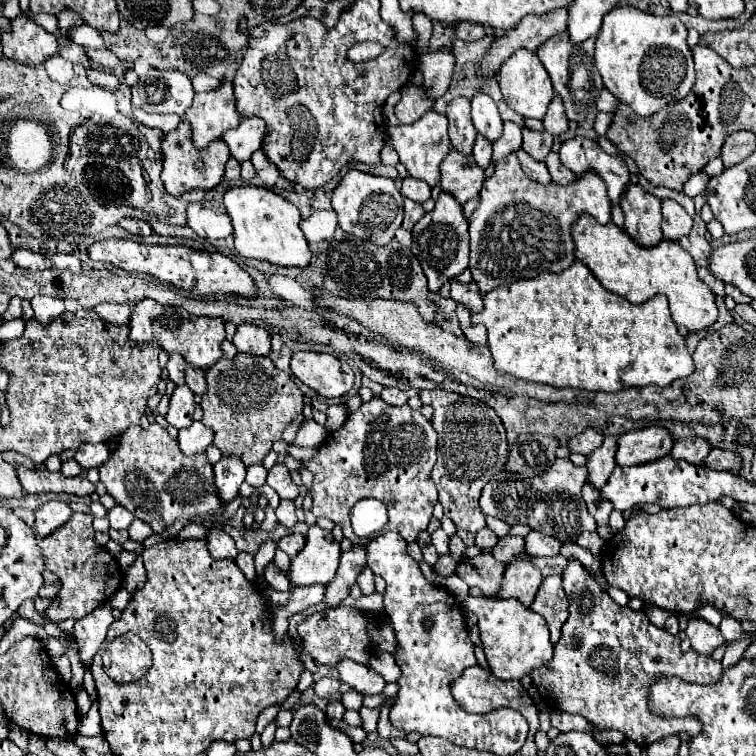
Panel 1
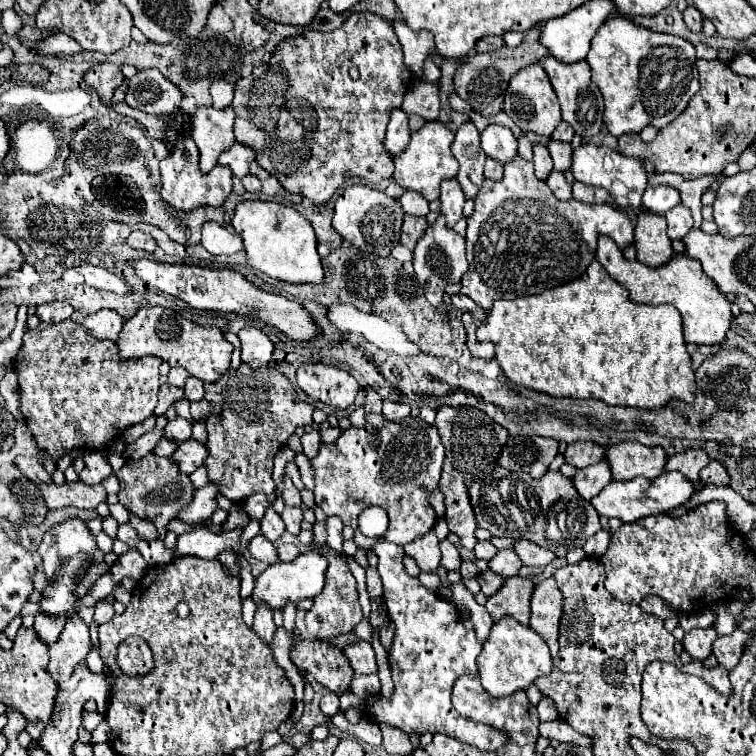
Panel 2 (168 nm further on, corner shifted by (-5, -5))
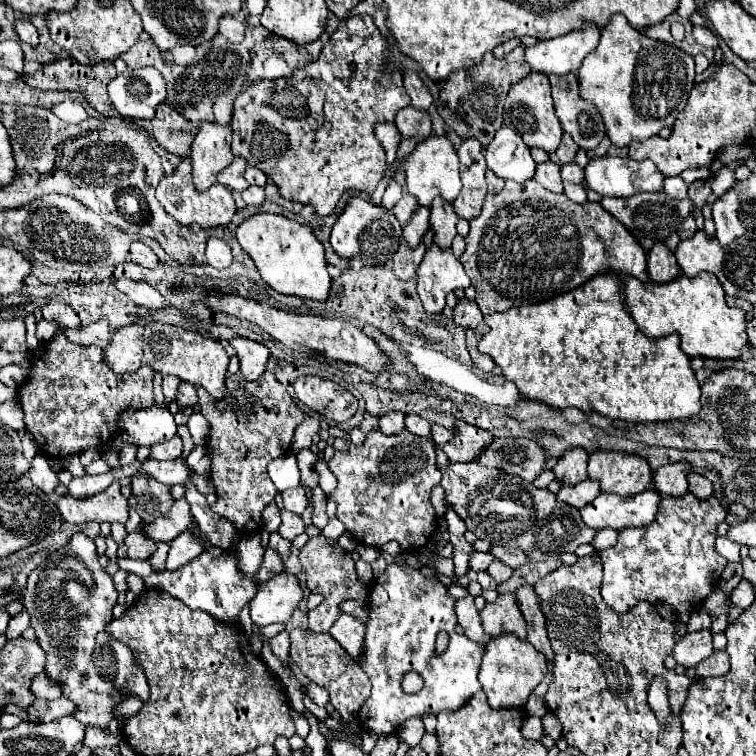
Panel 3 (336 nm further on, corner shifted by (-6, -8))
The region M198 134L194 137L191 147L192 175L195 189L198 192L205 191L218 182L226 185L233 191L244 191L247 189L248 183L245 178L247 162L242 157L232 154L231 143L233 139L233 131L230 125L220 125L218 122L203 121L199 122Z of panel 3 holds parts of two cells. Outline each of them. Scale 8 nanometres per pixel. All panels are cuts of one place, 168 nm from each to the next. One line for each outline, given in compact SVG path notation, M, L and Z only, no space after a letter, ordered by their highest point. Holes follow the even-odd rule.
M199 122L198 134L191 147L192 175L195 189L205 191L215 185L221 169L227 168L234 159L231 143L233 131L230 125L218 122Z
M234 156L227 168L221 169L217 175L217 182L221 185L226 185L227 188L233 191L244 191L247 189L248 183L245 178L247 162L242 157Z

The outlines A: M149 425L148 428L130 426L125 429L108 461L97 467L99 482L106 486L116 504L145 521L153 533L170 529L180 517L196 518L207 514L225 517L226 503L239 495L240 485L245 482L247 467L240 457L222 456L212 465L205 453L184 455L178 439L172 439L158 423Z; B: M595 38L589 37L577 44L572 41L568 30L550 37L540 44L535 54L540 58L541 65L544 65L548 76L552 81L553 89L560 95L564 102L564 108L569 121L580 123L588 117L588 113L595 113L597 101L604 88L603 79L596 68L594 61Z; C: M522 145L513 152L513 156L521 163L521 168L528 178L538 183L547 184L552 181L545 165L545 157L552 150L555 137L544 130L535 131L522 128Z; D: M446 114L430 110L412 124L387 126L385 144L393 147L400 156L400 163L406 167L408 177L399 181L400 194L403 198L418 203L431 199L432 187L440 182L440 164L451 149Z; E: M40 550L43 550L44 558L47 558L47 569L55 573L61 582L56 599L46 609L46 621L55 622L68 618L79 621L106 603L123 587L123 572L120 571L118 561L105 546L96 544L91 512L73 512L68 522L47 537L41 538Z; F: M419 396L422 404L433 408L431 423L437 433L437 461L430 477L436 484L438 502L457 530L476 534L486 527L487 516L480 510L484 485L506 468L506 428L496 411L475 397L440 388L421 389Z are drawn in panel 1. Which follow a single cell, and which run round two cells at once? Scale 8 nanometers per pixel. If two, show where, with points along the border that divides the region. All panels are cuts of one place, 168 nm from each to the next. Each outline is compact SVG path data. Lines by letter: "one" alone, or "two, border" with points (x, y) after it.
A: two, border (213, 465), (214, 484), (218, 489), (218, 494), (226, 502)
B: one
C: two, border (520, 148), (532, 157), (544, 162)
D: two, border (408, 176), (414, 176), (423, 180), (431, 188)
E: one
F: one

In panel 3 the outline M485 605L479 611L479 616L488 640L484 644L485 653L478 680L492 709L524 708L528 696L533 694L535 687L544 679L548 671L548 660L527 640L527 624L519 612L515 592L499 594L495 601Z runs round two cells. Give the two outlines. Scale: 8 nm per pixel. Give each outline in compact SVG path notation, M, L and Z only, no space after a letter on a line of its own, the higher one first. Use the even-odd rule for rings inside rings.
M515 592L499 594L495 601L485 605L479 611L479 616L488 638L501 636L501 633L512 633L521 641L527 640L527 624L519 612Z
M501 633L501 636L488 638L484 646L478 680L487 695L488 704L496 710L524 708L528 696L533 694L535 687L544 679L548 671L548 660L528 640L521 641L512 633Z

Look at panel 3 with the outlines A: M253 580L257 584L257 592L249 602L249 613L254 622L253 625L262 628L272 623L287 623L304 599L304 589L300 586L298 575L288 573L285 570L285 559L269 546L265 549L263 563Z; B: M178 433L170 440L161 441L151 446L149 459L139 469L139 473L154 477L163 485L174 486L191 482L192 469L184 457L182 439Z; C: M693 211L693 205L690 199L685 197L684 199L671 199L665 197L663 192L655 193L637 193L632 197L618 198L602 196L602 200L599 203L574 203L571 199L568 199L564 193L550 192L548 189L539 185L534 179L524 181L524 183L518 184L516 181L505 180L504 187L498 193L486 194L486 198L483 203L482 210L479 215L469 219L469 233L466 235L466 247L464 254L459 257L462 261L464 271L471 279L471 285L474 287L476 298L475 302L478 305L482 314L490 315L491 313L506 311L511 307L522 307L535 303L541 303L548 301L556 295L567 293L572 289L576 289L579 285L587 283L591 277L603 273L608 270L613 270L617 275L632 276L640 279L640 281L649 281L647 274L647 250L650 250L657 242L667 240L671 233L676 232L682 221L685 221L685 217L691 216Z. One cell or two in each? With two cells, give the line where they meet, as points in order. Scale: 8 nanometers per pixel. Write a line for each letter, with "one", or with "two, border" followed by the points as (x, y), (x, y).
A: two, border (284, 569), (275, 576), (256, 583)
B: two, border (179, 457), (172, 460), (149, 459)
C: two, border (599, 202), (623, 224), (646, 250)

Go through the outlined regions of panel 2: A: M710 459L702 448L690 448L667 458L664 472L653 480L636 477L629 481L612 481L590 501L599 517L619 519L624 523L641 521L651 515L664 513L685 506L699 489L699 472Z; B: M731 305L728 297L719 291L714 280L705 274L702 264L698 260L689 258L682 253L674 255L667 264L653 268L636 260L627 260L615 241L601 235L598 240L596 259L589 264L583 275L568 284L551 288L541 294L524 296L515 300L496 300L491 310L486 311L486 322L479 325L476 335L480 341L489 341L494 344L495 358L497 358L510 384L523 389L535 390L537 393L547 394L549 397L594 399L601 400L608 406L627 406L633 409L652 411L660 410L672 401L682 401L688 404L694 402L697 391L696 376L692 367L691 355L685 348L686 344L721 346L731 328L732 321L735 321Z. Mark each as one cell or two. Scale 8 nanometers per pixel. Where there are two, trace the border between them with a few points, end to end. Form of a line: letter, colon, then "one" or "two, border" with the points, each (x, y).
A: two, border (664, 471), (674, 470), (680, 472), (692, 483), (698, 485)
B: two, border (595, 259), (627, 290), (632, 301), (651, 305), (671, 304), (681, 316), (686, 343)

